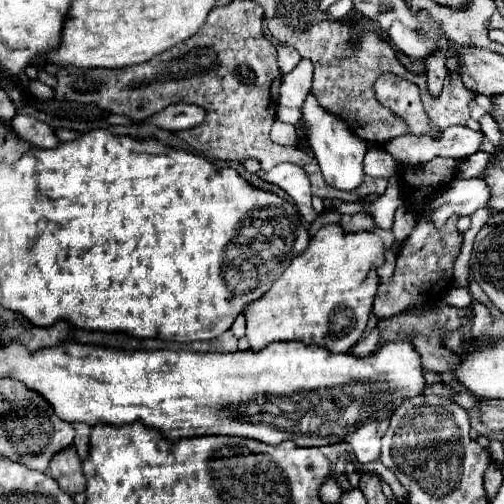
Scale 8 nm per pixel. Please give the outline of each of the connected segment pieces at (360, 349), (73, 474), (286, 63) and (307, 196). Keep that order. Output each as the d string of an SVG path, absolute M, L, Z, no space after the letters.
M376 326L366 338L360 340L351 349L352 354L356 355L356 357L368 356L372 351L374 351L374 349L376 349L379 337L380 337L380 330Z
M72 445L58 451L50 459L48 475L52 475L58 481L60 489L64 489L68 495L76 495L78 491L82 493L86 487L86 479L82 475L82 461L78 465L78 453Z
M276 43L274 49L276 49L276 61L278 61L278 65L280 65L282 75L288 73L288 71L292 71L292 69L296 67L296 63L300 61L298 51L296 51L294 47L290 47L290 45L280 45L280 43Z
M280 163L276 167L272 167L268 173L266 173L266 179L272 181L274 185L278 185L280 189L284 189L296 203L300 215L312 223L314 219L317 219L319 213L312 209L312 193L310 193L310 179L306 175L306 171L300 167L300 165L294 165L294 163Z

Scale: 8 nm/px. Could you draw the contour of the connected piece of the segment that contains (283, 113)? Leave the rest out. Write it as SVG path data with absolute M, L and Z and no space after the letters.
M280 107L278 111L278 117L284 121L284 123L290 123L290 125L296 125L300 121L300 111L298 109L286 109L286 107Z

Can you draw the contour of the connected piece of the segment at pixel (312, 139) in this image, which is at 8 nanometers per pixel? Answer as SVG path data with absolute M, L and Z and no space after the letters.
M308 93L306 101L302 105L302 115L304 115L302 121L304 121L308 147L312 149L326 183L336 187L336 189L344 189L344 191L356 189L364 179L364 171L360 165L362 165L362 159L366 155L366 143L352 133L352 129L346 125L344 119L322 109L318 99L314 97L314 93Z

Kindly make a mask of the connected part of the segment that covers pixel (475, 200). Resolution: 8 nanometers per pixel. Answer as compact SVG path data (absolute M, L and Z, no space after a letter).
M482 177L454 179L450 187L442 187L430 203L430 219L436 227L442 227L452 213L472 215L476 209L486 207L490 201L490 187Z

